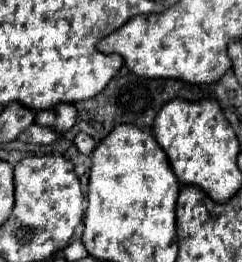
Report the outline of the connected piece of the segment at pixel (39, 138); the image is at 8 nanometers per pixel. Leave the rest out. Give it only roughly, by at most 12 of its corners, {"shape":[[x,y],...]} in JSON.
{"shape":[[31,124],[17,140],[53,144],[59,136],[45,126]]}

